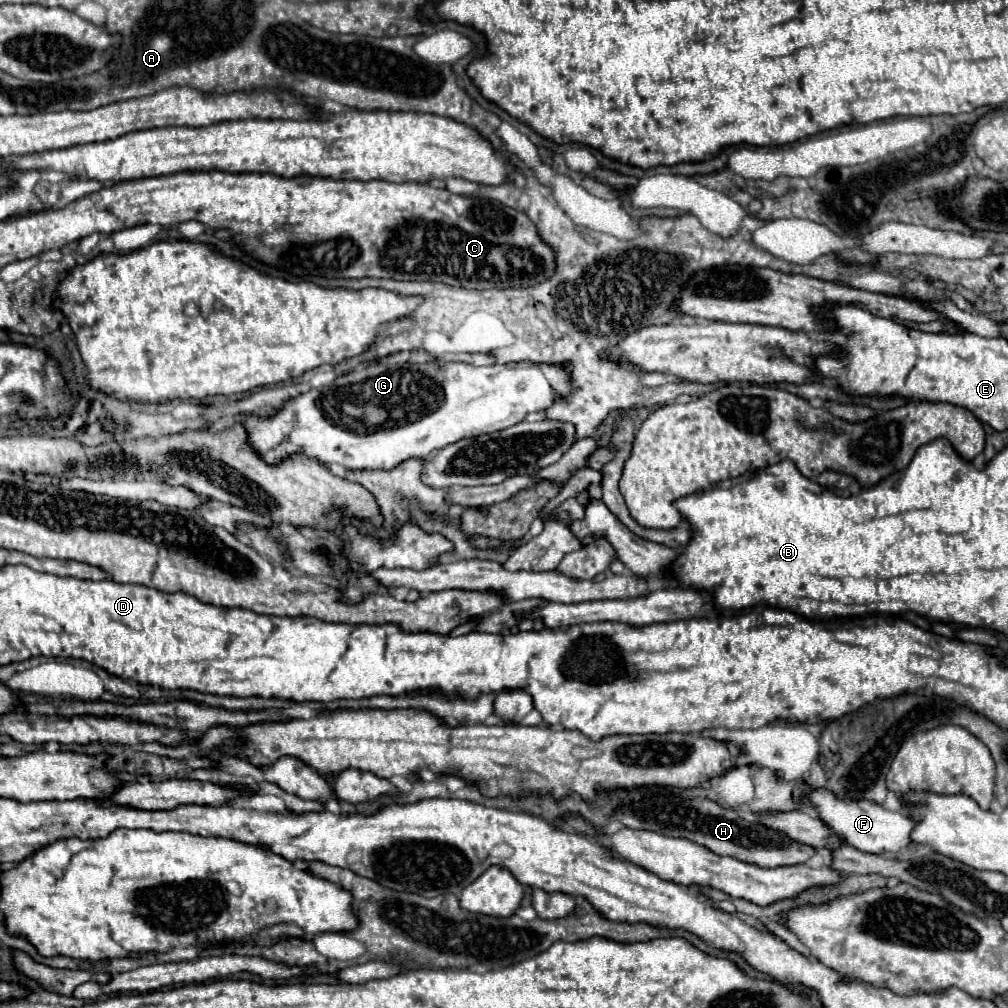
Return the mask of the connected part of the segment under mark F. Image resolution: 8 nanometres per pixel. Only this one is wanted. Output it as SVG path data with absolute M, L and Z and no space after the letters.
M814 791L808 795L814 807L820 811L826 825L844 837L844 841L860 851L868 853L888 853L896 855L898 851L908 849L912 843L912 821L908 821L908 813L904 811L888 811L882 805L872 801L840 801L830 791Z

